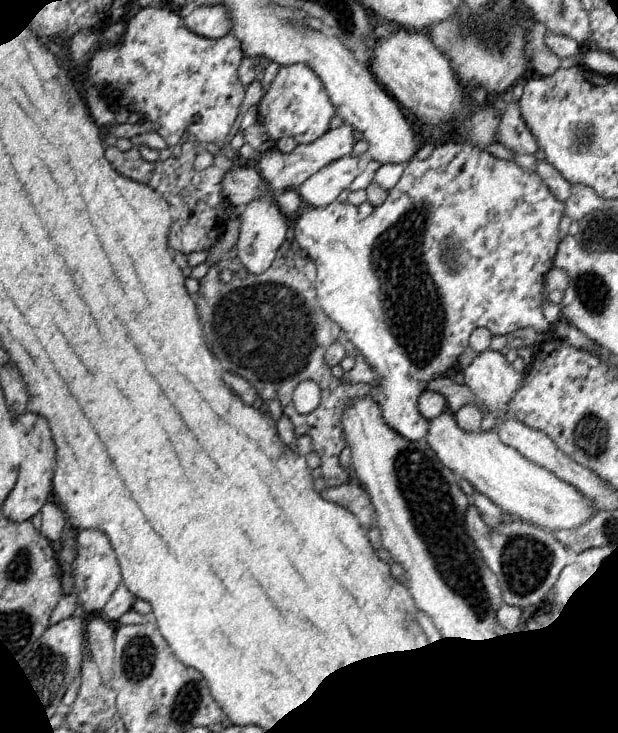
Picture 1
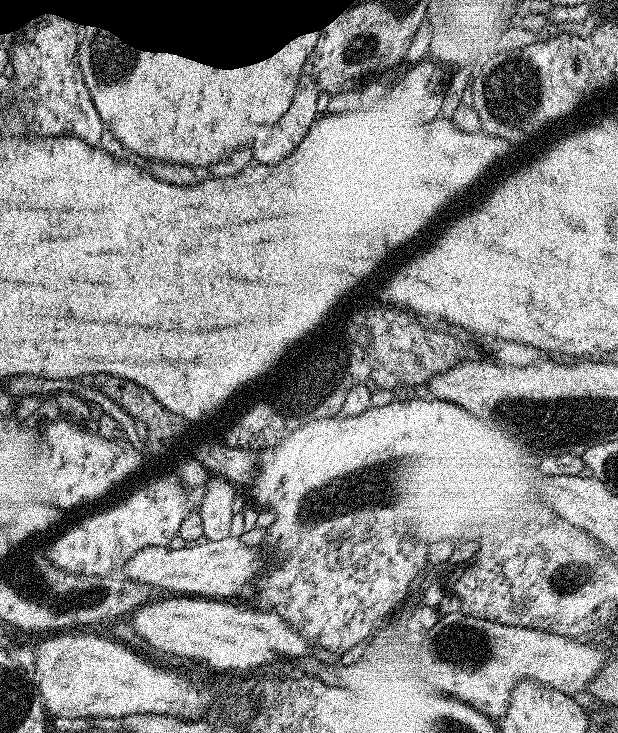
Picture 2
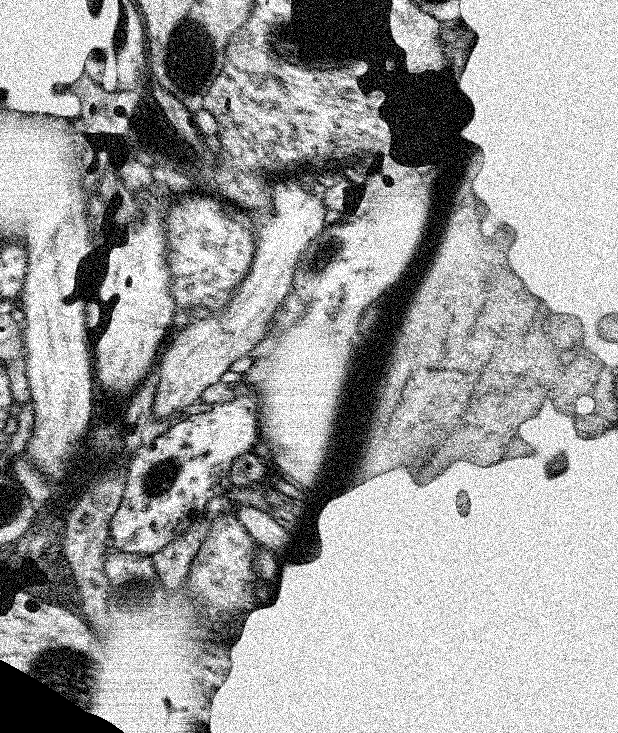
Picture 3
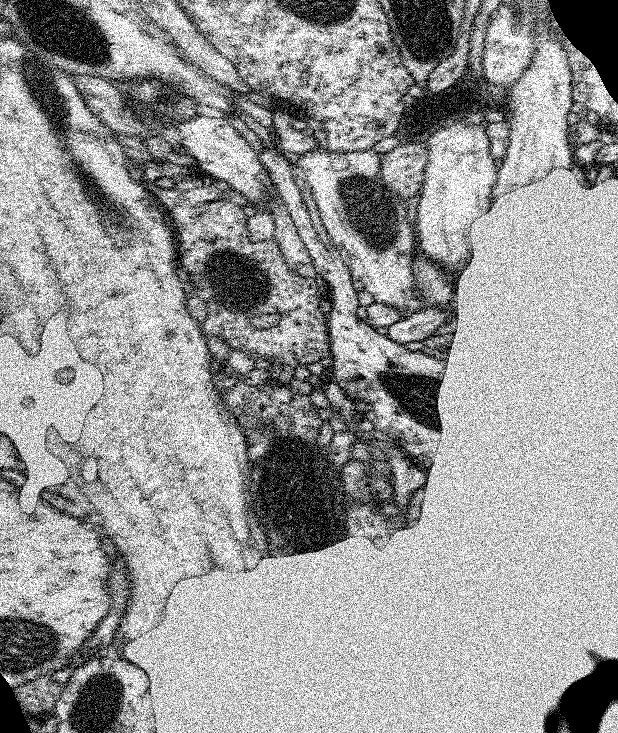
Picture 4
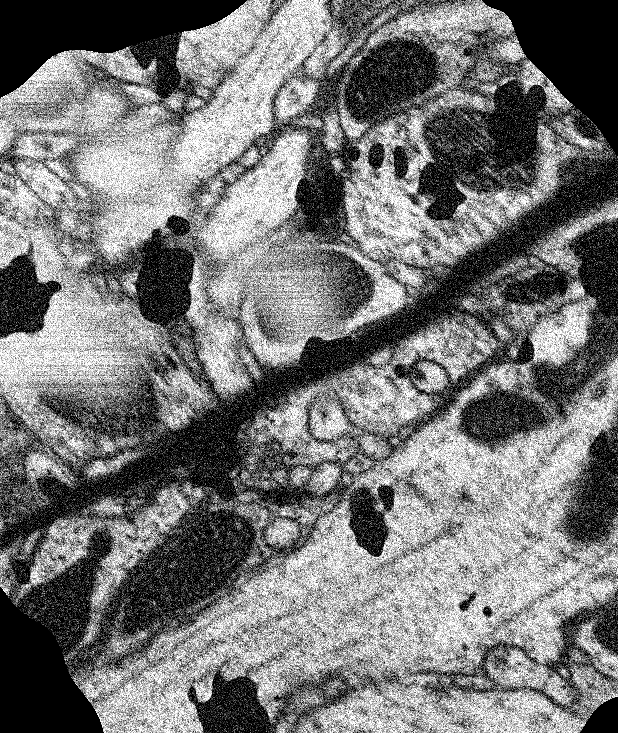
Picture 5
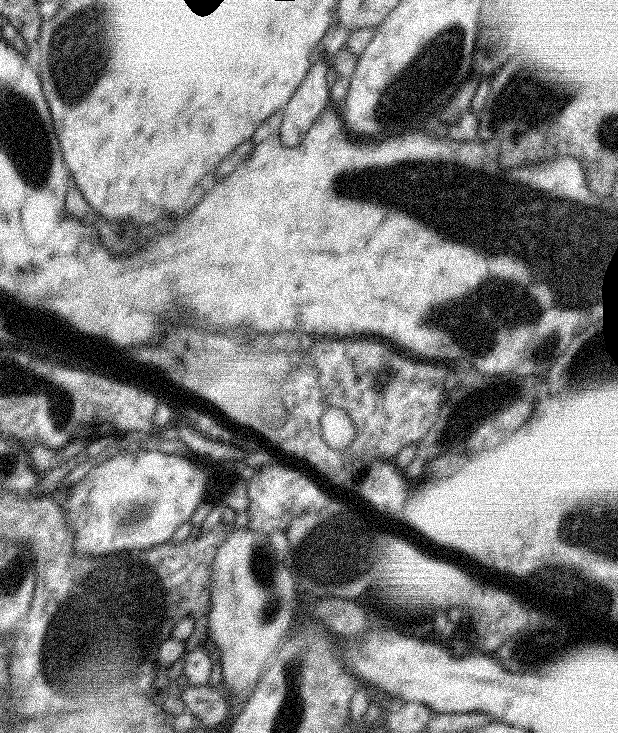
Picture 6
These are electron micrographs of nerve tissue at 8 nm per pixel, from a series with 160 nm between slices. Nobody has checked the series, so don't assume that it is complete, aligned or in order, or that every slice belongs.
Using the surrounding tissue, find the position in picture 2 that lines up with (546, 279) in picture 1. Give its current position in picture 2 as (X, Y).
(404, 609)

